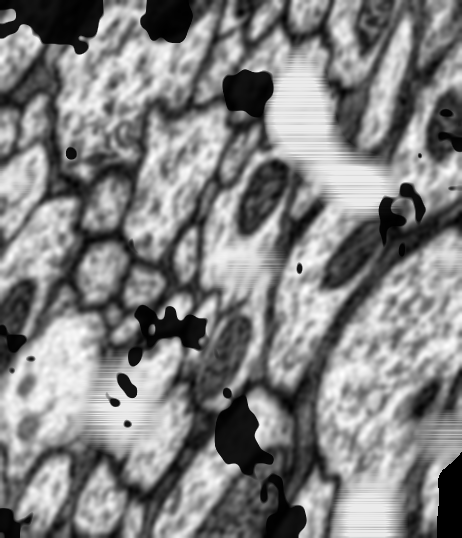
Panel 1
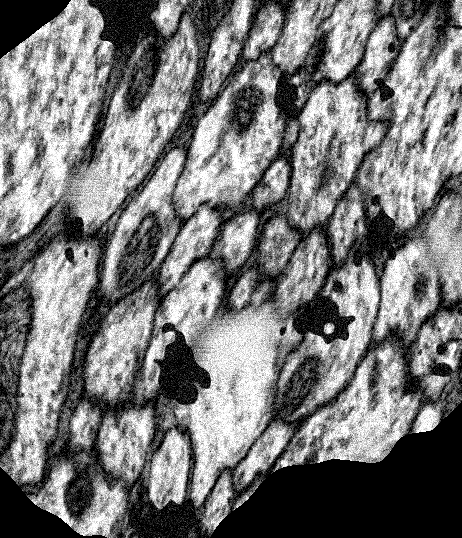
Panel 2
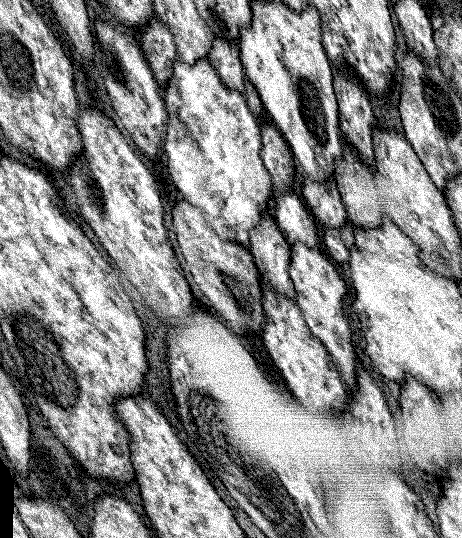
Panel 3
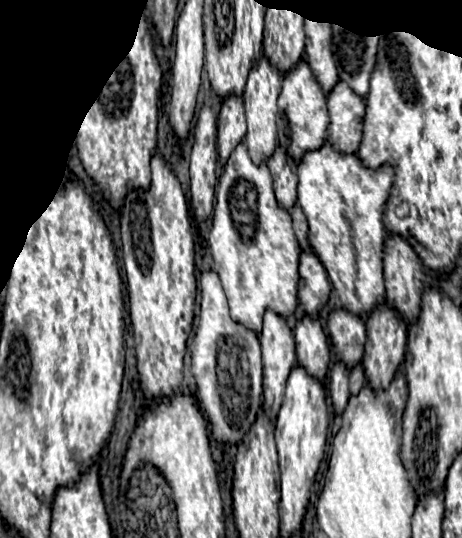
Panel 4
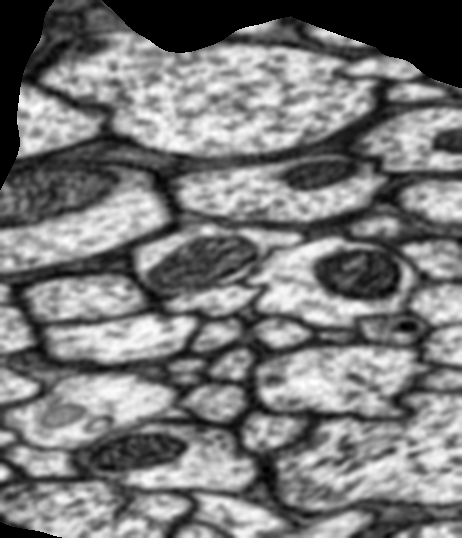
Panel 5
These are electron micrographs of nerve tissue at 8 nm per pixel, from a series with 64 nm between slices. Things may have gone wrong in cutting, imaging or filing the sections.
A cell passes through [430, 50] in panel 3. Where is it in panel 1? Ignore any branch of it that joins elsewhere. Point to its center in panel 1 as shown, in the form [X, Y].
[33, 124]

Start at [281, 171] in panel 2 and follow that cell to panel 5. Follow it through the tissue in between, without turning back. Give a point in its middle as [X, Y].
[278, 334]

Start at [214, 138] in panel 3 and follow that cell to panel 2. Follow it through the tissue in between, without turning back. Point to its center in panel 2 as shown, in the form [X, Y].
[229, 157]

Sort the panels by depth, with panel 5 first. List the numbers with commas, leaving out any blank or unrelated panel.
5, 1, 4, 2, 3

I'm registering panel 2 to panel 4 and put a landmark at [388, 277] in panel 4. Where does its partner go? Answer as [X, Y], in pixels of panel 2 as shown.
[332, 217]

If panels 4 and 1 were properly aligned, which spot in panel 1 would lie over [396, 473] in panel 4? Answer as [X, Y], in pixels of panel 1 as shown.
[22, 354]

